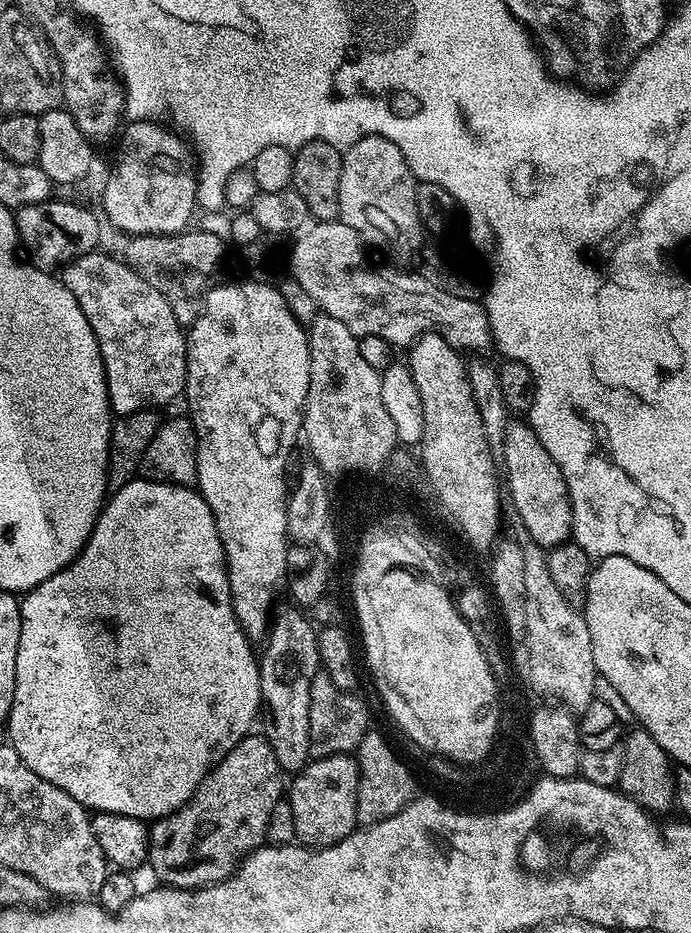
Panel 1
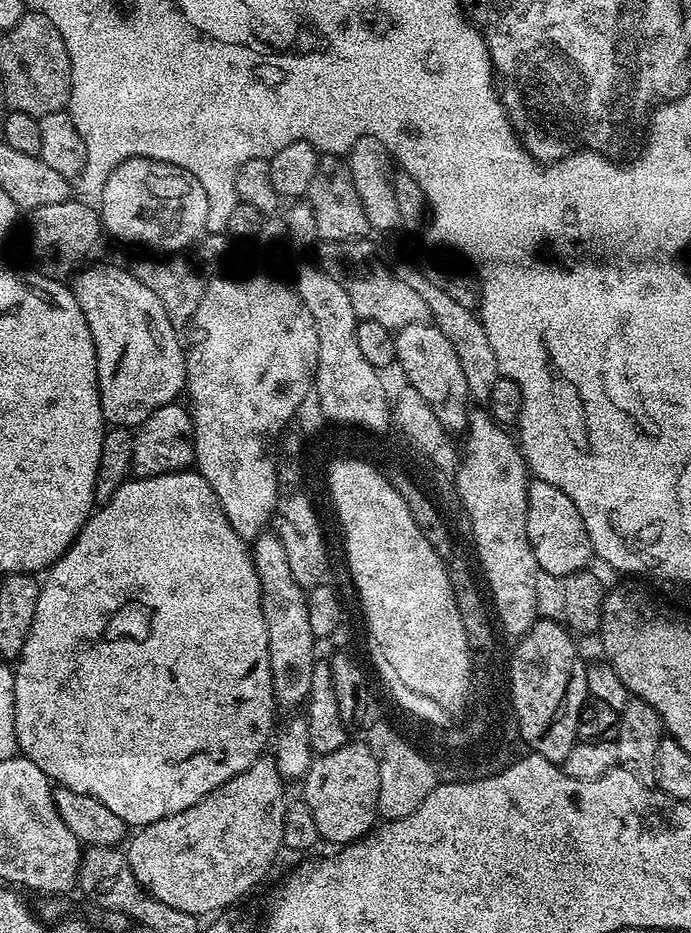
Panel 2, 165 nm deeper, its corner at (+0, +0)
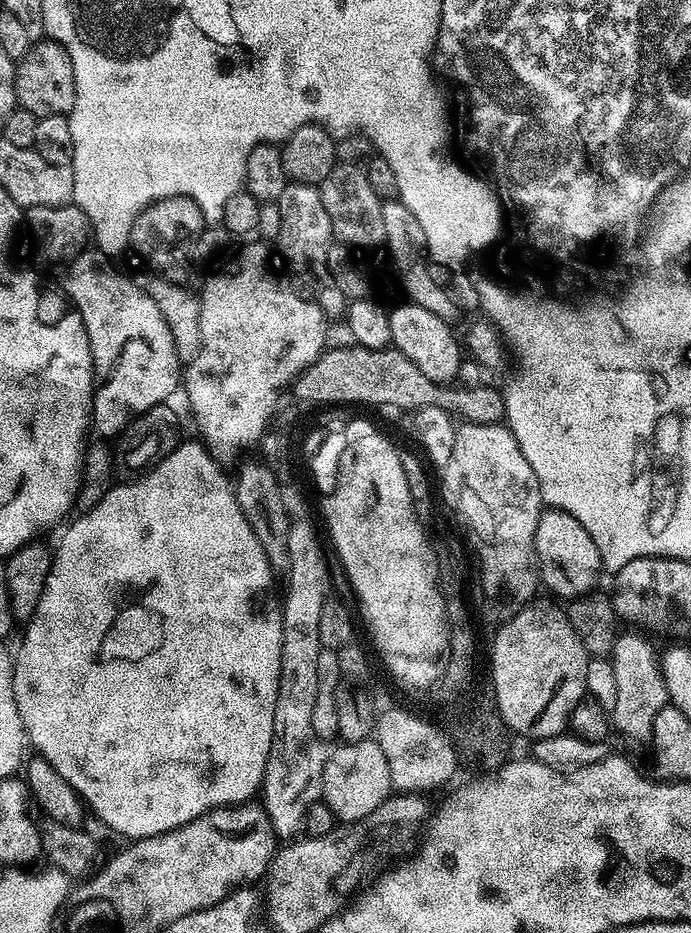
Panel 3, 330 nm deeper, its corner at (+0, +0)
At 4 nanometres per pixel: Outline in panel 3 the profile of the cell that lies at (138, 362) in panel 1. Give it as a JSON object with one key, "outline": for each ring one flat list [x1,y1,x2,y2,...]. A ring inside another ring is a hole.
{"outline":[[85,250,78,258,67,265,68,273,64,276,62,291,68,297,69,304,82,314,82,322,86,326,86,338,90,338,90,354,92,355,92,375,94,391,92,394,92,419,90,421,97,437,115,438,134,417,146,410,165,403,175,388,182,384,182,365,174,350,174,338,170,334,170,326,166,326,166,318,162,318,162,310,154,306,154,298,143,287,134,281,127,280,120,272,107,272,99,268,101,257,91,256]]}

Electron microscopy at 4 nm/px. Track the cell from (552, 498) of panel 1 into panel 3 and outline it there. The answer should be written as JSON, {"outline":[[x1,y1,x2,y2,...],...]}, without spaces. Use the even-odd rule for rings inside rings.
{"outline":[[541,511,536,531,536,563,543,587,545,584,553,592,549,592,553,597,564,602,589,595,595,589,592,587,596,579,602,576,600,555,598,546,594,546,594,538,590,538,585,528,578,526,578,522,574,522,568,512]]}

